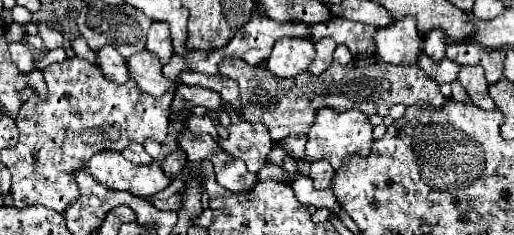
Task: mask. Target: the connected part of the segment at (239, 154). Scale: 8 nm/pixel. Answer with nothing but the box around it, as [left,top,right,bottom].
[219,107,273,173]

